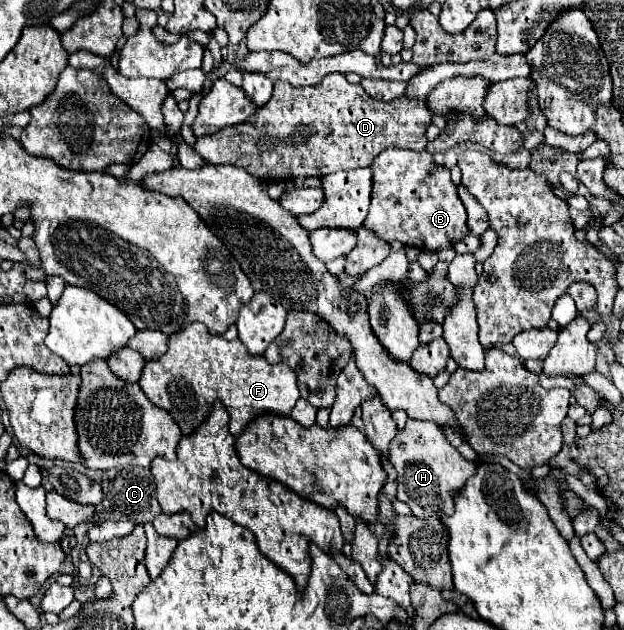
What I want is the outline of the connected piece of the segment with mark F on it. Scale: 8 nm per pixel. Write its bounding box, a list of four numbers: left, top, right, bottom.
[139,323,299,437]

